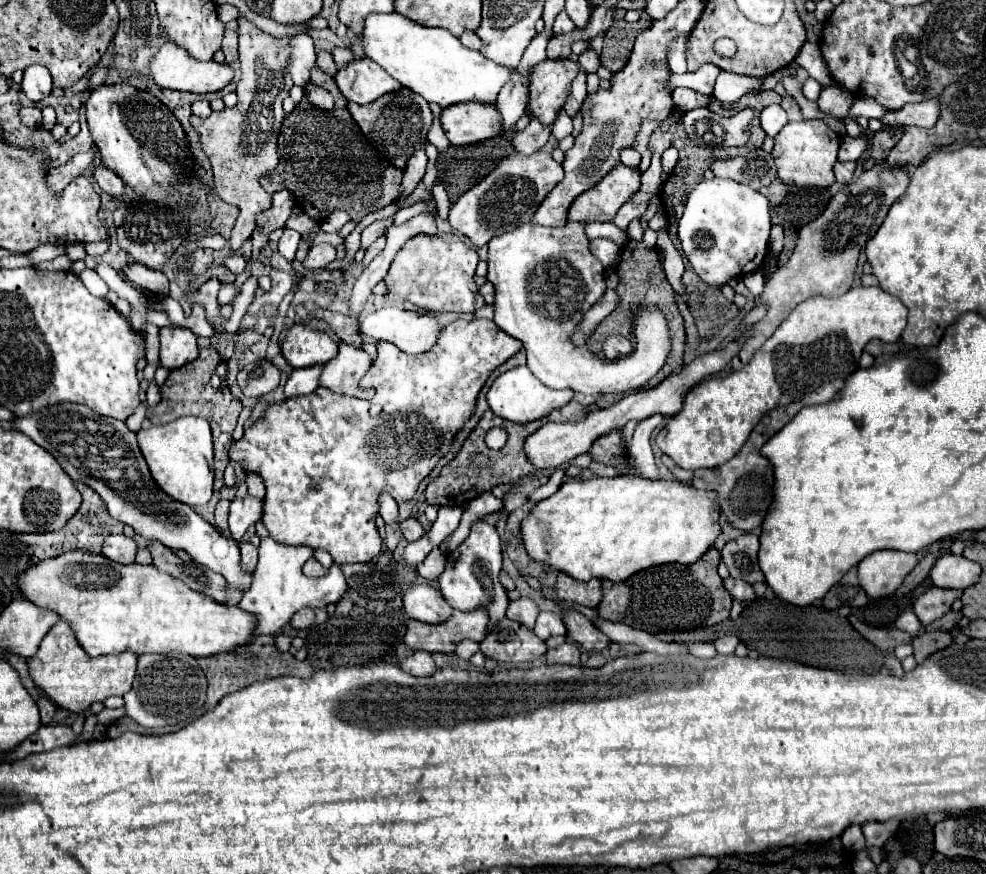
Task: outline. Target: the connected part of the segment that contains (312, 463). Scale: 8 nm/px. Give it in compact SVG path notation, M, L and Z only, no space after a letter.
M474 318L474 320L454 320L446 326L442 326L440 330L440 336L434 344L432 350L428 352L422 352L422 354L404 354L400 352L394 344L388 344L388 342L378 342L378 358L376 362L372 364L372 368L366 372L366 376L362 378L362 390L366 388L374 388L374 396L380 396L380 404L382 404L382 414L372 418L368 414L368 408L370 408L370 400L360 400L360 398L352 398L352 396L344 396L344 394L336 394L328 388L316 388L312 394L304 394L304 396L296 396L296 398L288 398L284 400L282 404L274 404L266 410L266 416L260 418L252 428L248 428L242 436L240 442L234 442L230 446L230 460L246 466L246 472L258 472L262 478L264 478L264 484L266 484L266 498L264 498L264 516L262 516L262 522L264 526L268 528L270 536L274 536L274 540L282 542L282 544L288 544L288 546L308 546L312 550L326 550L330 552L330 556L334 558L334 564L338 566L344 566L344 564L354 564L354 562L370 562L372 558L376 558L382 550L382 538L376 530L376 524L374 524L374 518L378 514L378 492L380 490L386 490L388 494L392 494L398 502L408 502L414 498L420 482L430 474L430 470L436 466L436 462L450 450L450 444L452 444L452 438L454 434L462 428L462 424L470 418L470 414L474 412L474 406L476 406L476 396L480 392L480 388L484 386L484 382L488 380L490 372L496 370L502 362L506 362L510 356L514 356L520 348L522 348L522 342L512 338L510 334L504 334L496 324L494 320L488 320L488 318Z

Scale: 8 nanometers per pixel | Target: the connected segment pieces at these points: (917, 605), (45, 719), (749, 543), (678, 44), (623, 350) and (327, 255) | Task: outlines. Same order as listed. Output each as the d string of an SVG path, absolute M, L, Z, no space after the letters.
M932 586L922 596L918 596L918 600L914 602L914 614L926 626L938 620L940 616L944 616L950 610L952 602L960 596L962 596L960 590L944 590L944 588Z
M40 696L40 698L38 698L38 708L40 708L42 724L50 724L50 722L52 722L52 716L54 716L54 712L56 712L54 702L52 702L48 696Z
M752 532L726 542L722 548L722 562L730 570L732 578L740 578L750 584L764 580L758 566L758 536Z
M680 34L670 44L670 50L668 50L668 68L674 74L684 74L686 72L686 48L684 48L686 40L688 40L688 34Z
M608 336L602 344L602 352L608 360L614 360L614 358L620 358L620 356L626 356L632 352L632 344L628 338L624 336Z
M322 242L322 244L316 244L308 250L304 266L306 268L324 268L334 260L336 260L336 248L332 244Z

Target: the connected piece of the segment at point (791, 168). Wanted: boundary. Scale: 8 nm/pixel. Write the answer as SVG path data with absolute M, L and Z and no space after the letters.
M824 120L788 122L776 136L772 156L776 160L778 178L790 186L820 186L828 188L836 182L834 164L838 160L840 136Z

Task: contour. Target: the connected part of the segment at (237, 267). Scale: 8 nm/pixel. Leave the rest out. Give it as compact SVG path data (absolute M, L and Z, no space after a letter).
M230 254L226 258L226 268L234 274L234 276L240 276L244 270L246 270L246 260L240 256L240 254Z

